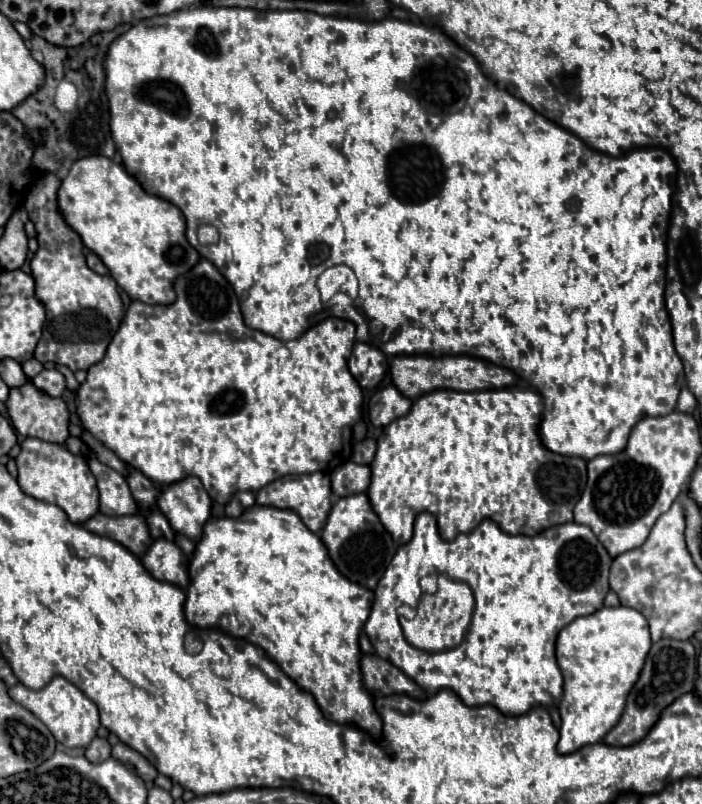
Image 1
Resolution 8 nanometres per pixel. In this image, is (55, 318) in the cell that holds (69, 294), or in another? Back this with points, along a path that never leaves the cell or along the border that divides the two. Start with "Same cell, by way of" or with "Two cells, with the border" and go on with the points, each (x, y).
Same cell, by way of (69, 308)

